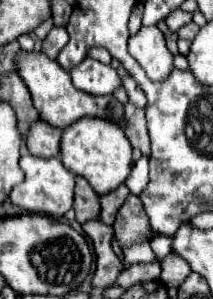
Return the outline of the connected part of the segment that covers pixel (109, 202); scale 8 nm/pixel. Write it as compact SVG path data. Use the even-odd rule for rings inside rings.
M121 185L119 189L115 189L115 191L99 197L99 203L101 203L101 215L99 215L99 219L101 219L105 225L113 225L115 213L117 213L119 205L123 205L123 201L127 199L127 193L129 193L127 185Z

